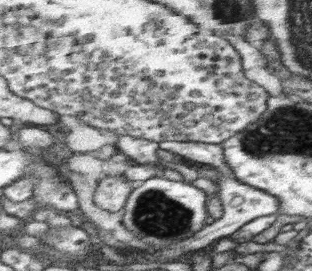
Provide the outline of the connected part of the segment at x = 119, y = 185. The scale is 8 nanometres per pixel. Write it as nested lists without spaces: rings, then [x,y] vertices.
[[[126,173],[119,177],[106,177],[99,182],[94,199],[96,205],[101,209],[112,213],[126,209],[129,198],[133,195],[134,189],[126,177]]]

